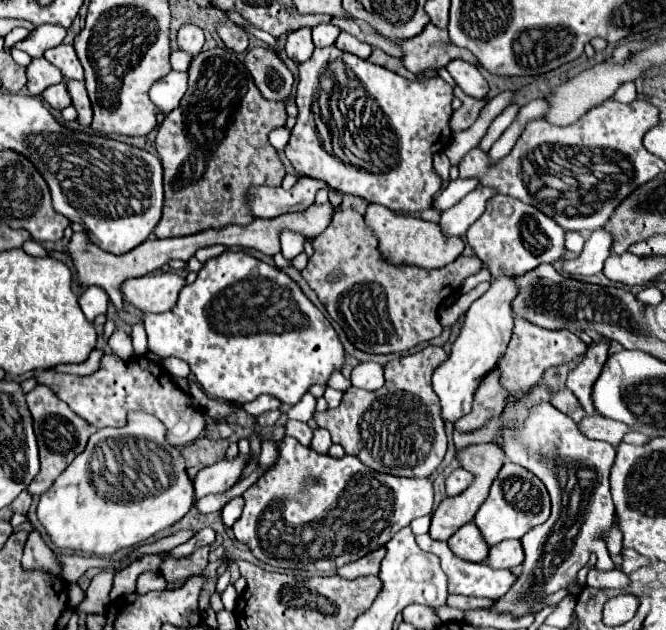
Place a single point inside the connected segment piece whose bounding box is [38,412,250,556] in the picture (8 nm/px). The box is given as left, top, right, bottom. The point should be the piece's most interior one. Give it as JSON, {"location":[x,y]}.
{"location":[129,484]}

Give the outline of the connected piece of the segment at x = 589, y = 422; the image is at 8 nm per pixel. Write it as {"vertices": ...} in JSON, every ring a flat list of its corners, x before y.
{"vertices":[[598,414,582,418,578,422,578,428,584,436,592,440,602,440,602,442,622,442,622,436,628,432,626,424,602,418]]}

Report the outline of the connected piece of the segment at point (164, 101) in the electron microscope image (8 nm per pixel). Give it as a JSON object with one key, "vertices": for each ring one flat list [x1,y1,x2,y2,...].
{"vertices":[[172,70,170,74,160,78,152,86,150,98,152,98,152,102,158,108,162,108,164,114,168,114,168,112,172,112,180,104,180,98,184,96,186,88,188,88,188,74]]}

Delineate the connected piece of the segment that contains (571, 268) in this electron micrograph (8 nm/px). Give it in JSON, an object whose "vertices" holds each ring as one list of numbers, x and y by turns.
{"vertices":[[598,228,588,236,586,250,582,250,580,256,562,260,562,272,566,276,598,274,604,268,604,260,610,256,610,248,612,248,612,234,606,232,604,228]]}

